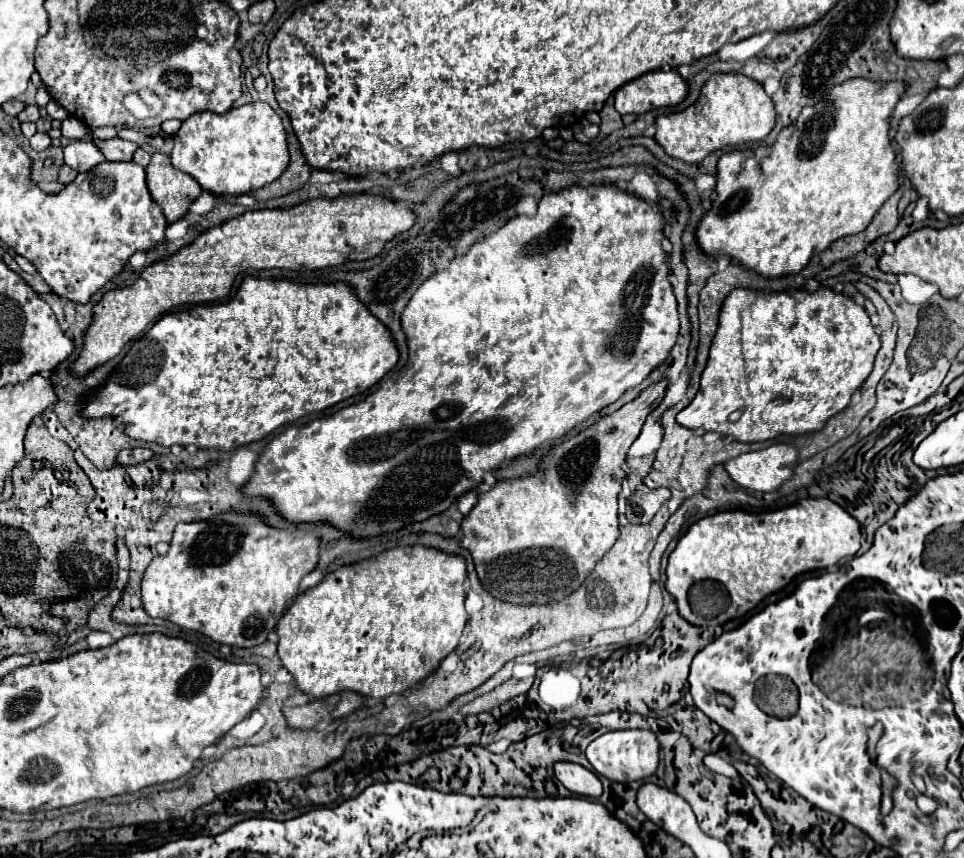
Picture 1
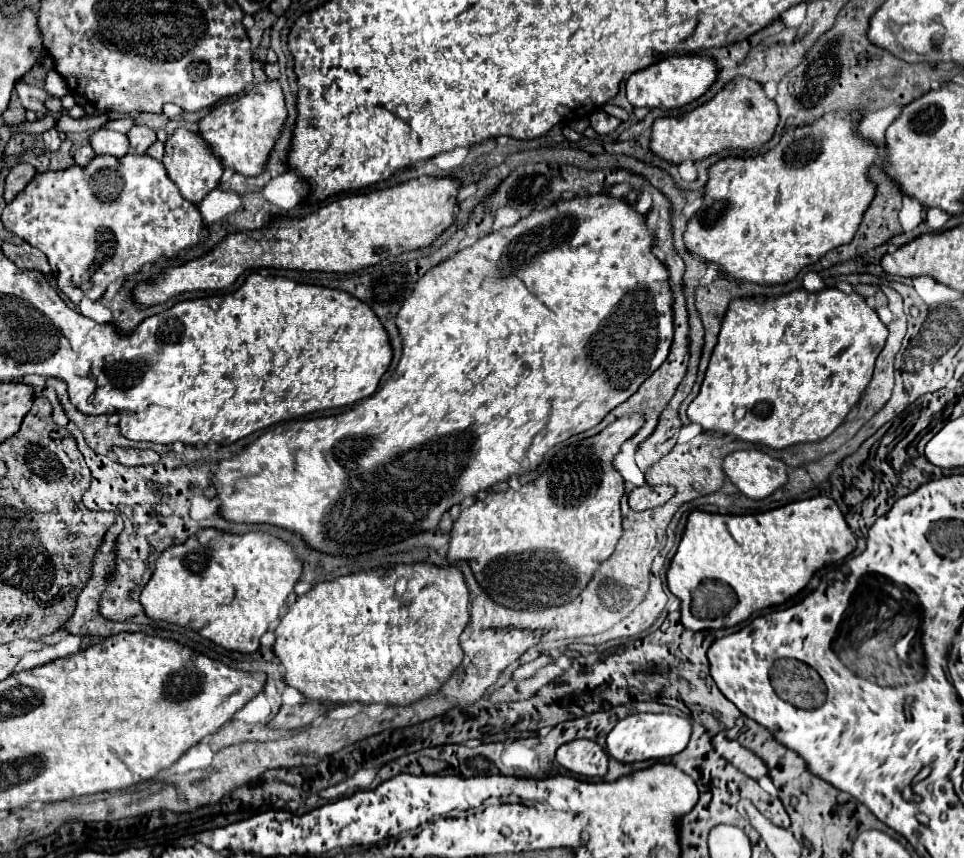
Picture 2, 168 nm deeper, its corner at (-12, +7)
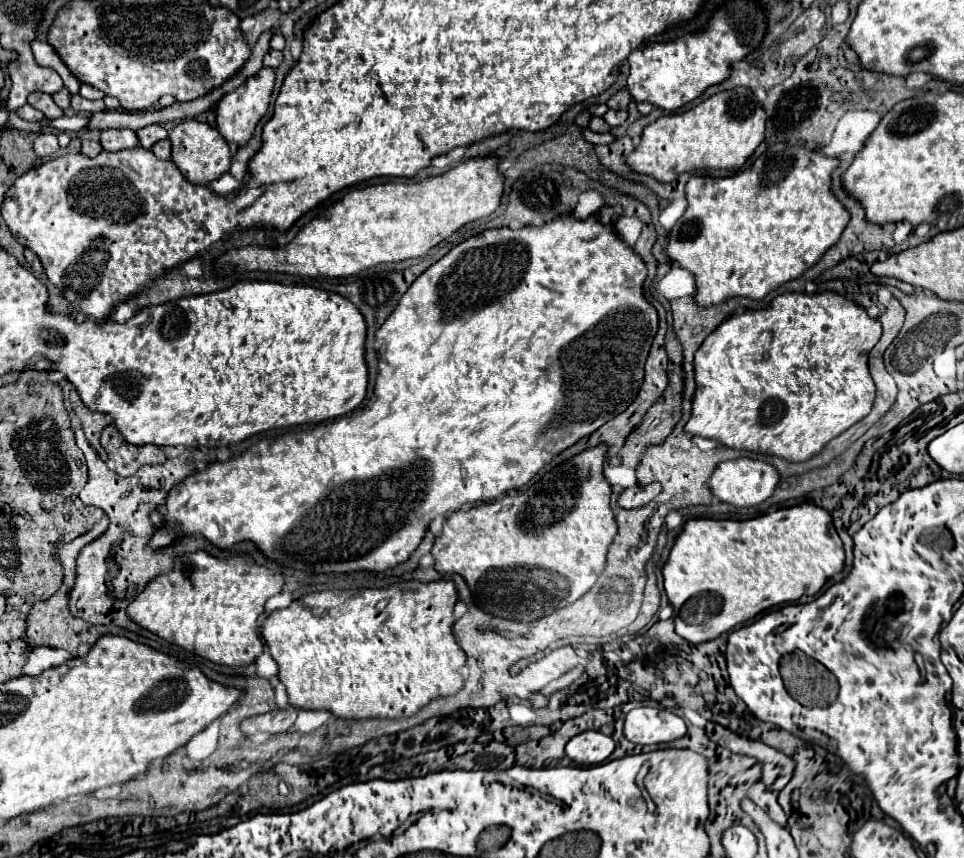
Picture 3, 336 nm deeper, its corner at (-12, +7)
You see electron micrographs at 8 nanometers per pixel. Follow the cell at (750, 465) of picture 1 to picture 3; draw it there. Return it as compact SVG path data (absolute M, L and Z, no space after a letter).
M734 459L734 461L724 461L714 469L714 473L708 479L708 485L710 485L712 495L718 497L718 501L722 501L722 503L728 503L734 507L754 507L754 505L760 505L762 501L766 501L774 493L778 479L780 479L778 471L766 461Z

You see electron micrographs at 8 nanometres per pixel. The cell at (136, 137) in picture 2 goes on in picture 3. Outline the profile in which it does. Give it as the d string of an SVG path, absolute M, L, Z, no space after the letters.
M154 123L154 125L148 125L148 127L142 127L140 131L136 131L138 133L138 139L140 139L140 145L144 147L144 149L150 149L156 141L160 141L160 139L168 139L168 131L162 127L162 125L158 125L158 123Z

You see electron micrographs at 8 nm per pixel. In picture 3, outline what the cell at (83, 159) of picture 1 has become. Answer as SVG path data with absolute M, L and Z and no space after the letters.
M104 129L100 137L100 145L104 151L120 151L120 149L132 149L138 145L136 131L132 129Z

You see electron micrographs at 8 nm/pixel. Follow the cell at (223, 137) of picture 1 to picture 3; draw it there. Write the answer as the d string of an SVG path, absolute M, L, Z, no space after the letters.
M262 67L254 77L250 77L244 85L240 85L236 91L226 93L218 105L216 105L216 127L218 131L224 135L224 139L228 143L236 143L236 145L244 145L256 123L264 117L268 105L270 105L270 95L272 95L272 87L274 87L274 69L272 67Z

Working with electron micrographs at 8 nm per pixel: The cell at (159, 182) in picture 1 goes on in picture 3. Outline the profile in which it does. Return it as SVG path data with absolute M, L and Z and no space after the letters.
M186 119L180 121L172 131L170 131L170 141L172 141L172 161L180 167L180 171L186 175L190 183L206 185L212 179L218 179L222 173L228 171L230 167L230 147L218 133L218 129L210 127L208 123L196 121L196 119Z

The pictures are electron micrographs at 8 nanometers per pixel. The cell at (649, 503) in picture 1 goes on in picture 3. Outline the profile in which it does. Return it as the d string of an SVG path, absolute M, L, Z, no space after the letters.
M650 483L650 485L644 485L644 487L640 487L640 485L628 487L620 493L618 505L622 509L636 509L636 507L642 507L642 505L650 503L660 491L662 491L660 483Z

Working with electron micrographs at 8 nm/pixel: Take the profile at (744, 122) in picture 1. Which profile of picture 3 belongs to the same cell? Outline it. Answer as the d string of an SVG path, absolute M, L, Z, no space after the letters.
M736 87L720 91L688 111L662 115L650 123L626 163L632 171L650 175L660 183L670 183L680 173L694 169L738 171L764 141L764 123L766 113L750 89Z

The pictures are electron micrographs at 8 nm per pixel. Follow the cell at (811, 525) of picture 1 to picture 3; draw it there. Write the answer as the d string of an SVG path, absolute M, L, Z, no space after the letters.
M810 503L778 509L748 521L688 519L662 567L664 589L670 605L674 607L676 633L698 645L716 639L724 631L756 617L764 609L782 603L796 603L798 597L806 595L814 597L824 583L844 567L844 549L838 539L830 535L830 525L830 513Z

